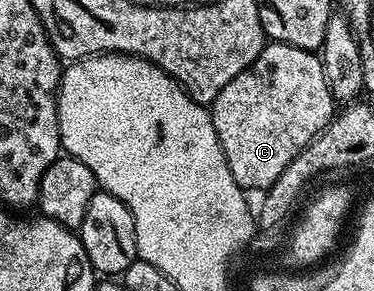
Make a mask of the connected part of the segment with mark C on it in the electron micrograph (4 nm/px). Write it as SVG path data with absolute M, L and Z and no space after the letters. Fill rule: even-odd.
M268 43L246 70L236 75L228 87L219 91L209 110L212 127L216 127L216 135L224 151L224 159L228 159L232 179L236 179L244 191L265 191L272 183L276 183L276 179L280 179L280 175L284 175L284 167L288 167L288 163L292 163L292 159L296 159L296 155L311 145L333 121L336 102L317 52L281 43Z

